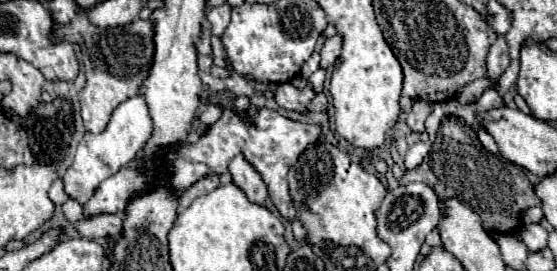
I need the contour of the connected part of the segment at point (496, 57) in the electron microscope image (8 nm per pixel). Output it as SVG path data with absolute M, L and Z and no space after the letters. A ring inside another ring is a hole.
M497 36L495 44L489 48L489 56L487 56L487 76L491 80L497 80L505 68L509 66L509 46L505 42L503 36Z

